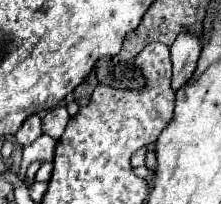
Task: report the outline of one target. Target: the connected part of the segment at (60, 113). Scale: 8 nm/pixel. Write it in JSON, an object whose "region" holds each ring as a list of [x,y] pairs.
{"region":[[[57,106],[47,112],[47,116],[42,119],[42,131],[53,138],[59,140],[61,134],[65,132],[65,126],[69,122],[69,112],[65,106]]]}

